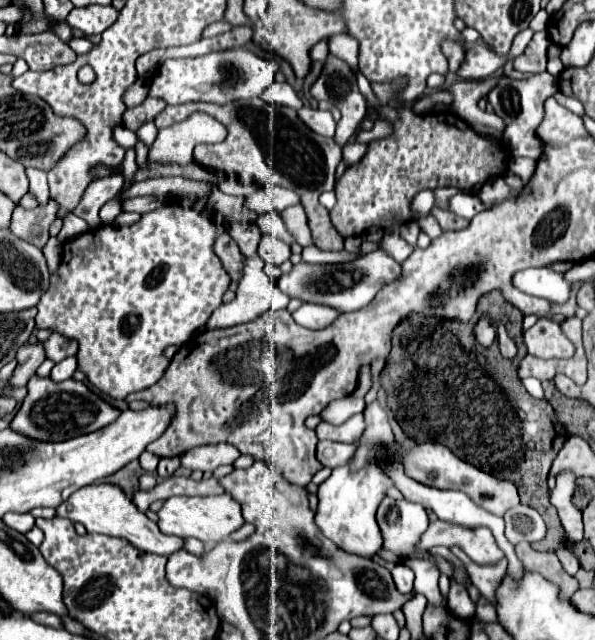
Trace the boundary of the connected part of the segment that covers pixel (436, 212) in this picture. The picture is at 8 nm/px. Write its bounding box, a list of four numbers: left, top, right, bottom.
[431,207,469,231]

